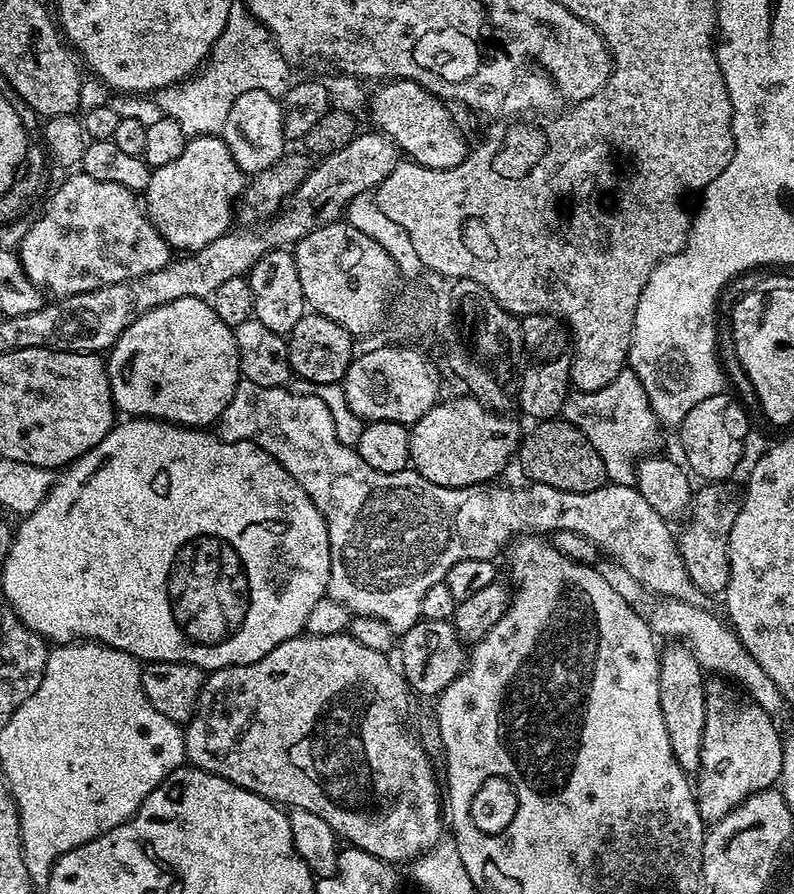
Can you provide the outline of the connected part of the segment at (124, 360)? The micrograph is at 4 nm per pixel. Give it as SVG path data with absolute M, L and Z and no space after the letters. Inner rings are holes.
M178 298L178 302L170 302L166 306L158 306L146 314L142 314L142 318L138 318L138 322L134 322L127 328L118 338L118 342L112 345L106 356L106 367L108 369L110 390L112 391L112 403L125 417L163 420L186 428L203 429L205 426L215 425L219 421L222 410L226 410L230 398L234 398L234 390L240 385L242 379L235 331L228 328L226 322L222 322L222 318L218 318L218 314L214 314L211 303L207 299L199 300L198 298Z

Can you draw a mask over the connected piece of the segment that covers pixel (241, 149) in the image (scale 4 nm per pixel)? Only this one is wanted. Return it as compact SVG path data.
M251 90L239 95L230 114L226 116L222 139L226 142L234 162L245 174L255 174L272 168L286 152L283 103L263 90Z

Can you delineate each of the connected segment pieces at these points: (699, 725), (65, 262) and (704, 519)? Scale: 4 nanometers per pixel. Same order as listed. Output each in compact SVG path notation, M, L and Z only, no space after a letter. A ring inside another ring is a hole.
M668 642L660 652L658 690L662 706L662 722L666 722L666 734L670 734L670 750L684 772L696 774L700 771L702 738L706 730L706 673L700 667L691 648L683 642Z
M83 170L65 176L68 177L57 186L56 193L47 197L49 200L44 213L25 230L18 247L24 273L37 288L52 298L86 294L90 290L114 286L116 282L154 274L154 270L162 270L173 259L173 249L168 247L162 234L158 234L156 227L148 221L137 193L126 186L118 186L118 182L98 182L98 178L90 178L90 174Z
M735 479L713 480L704 482L695 489L692 497L692 507L683 521L684 529L679 529L678 543L680 545L680 557L698 590L705 594L723 593L730 578L730 562L728 561L728 543L730 542L730 530L734 530L734 518L738 518L740 501L742 499L741 485L736 485Z

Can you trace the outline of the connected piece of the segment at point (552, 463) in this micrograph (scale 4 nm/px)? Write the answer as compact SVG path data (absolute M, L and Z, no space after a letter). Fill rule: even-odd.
M563 418L541 420L535 425L532 433L521 439L518 449L520 468L529 476L532 484L554 486L558 490L571 492L589 492L598 490L608 480L598 450L586 438L582 430Z

